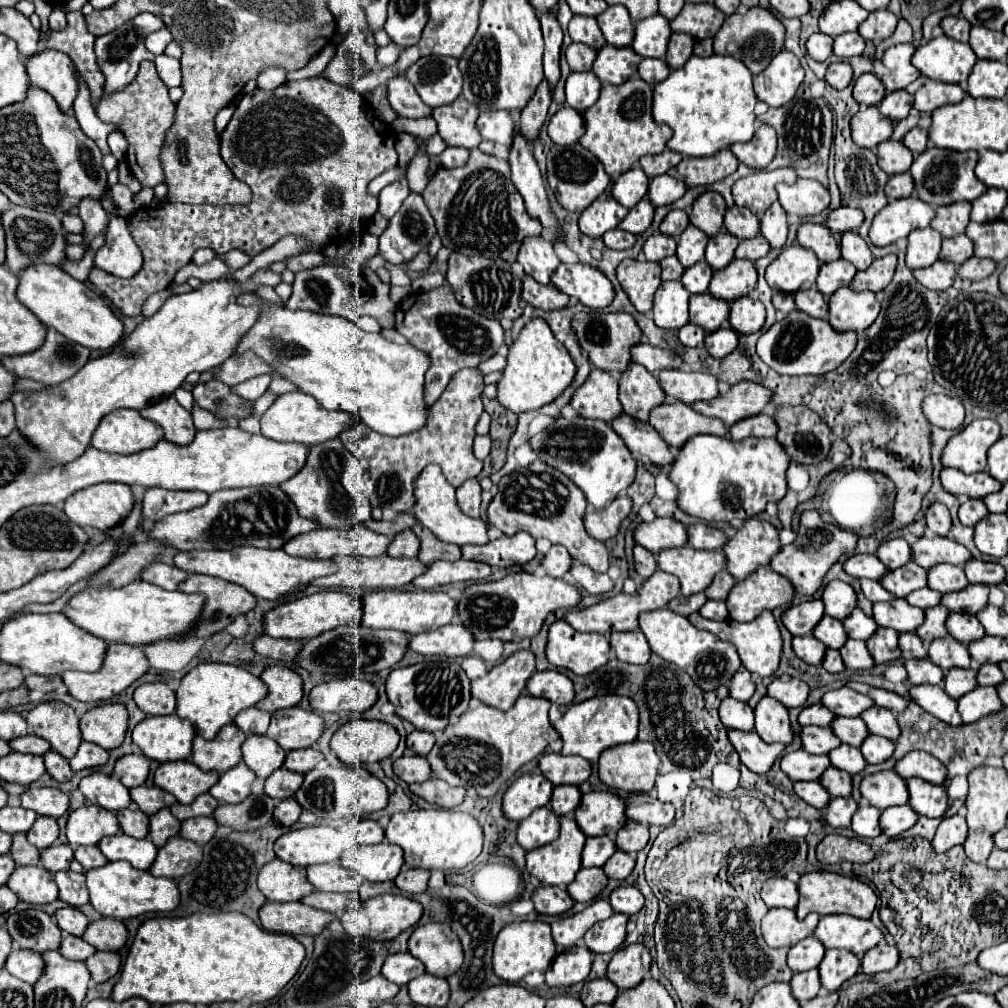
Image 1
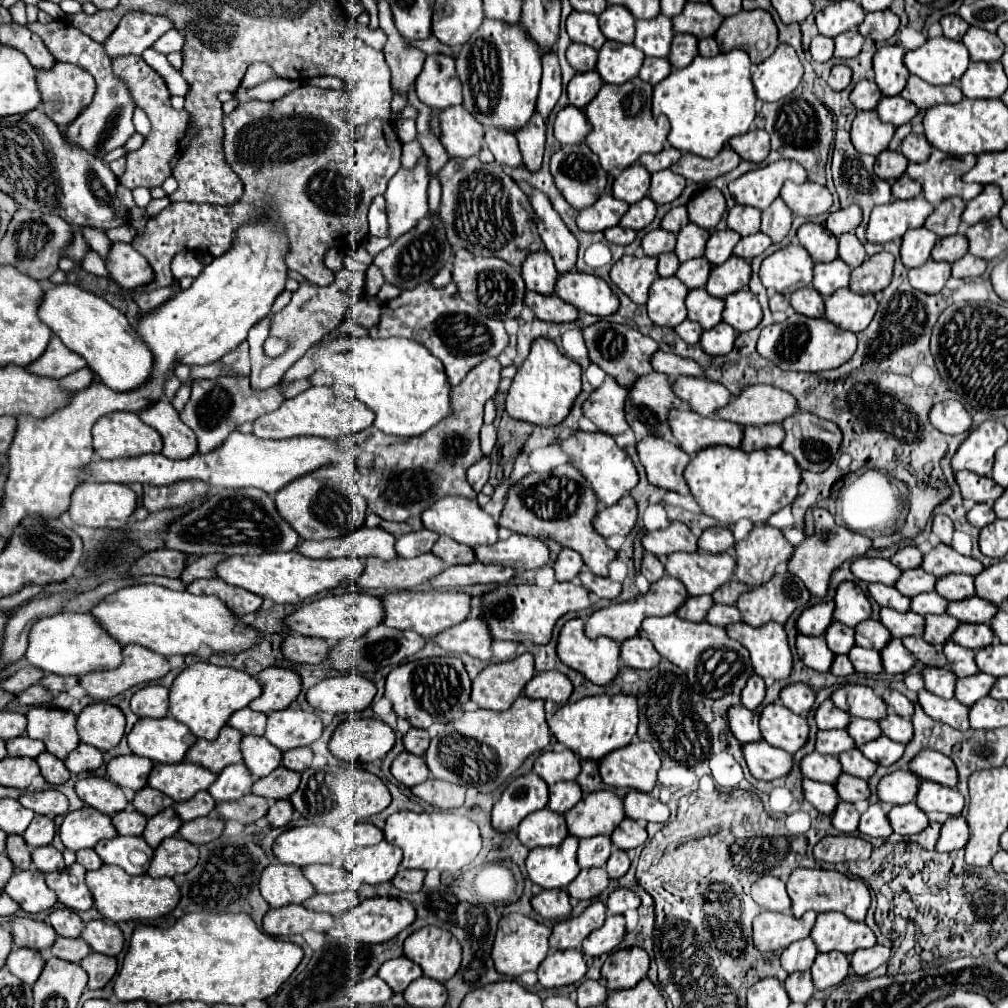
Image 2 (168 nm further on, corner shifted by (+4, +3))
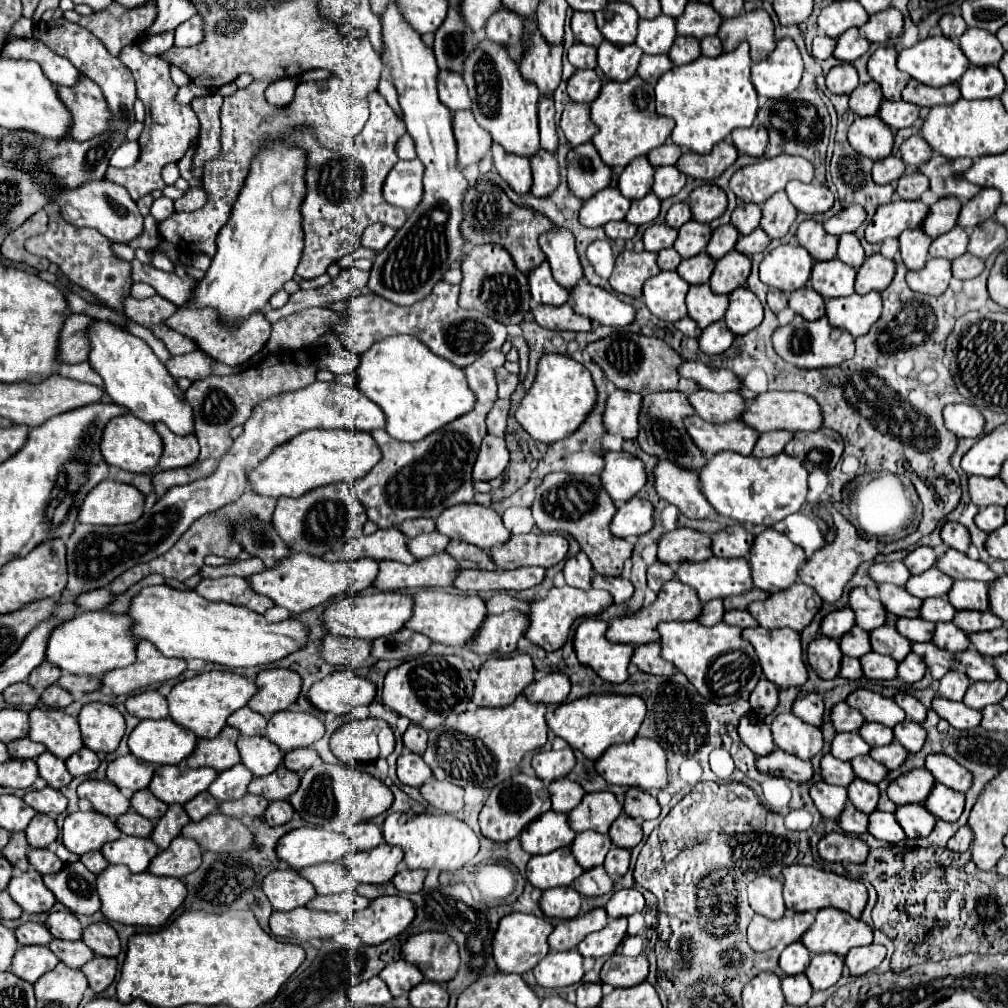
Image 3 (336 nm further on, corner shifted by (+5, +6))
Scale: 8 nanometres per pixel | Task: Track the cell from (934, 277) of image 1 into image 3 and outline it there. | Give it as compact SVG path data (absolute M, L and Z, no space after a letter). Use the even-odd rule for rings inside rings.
M928 259L924 269L920 271L908 271L906 283L912 291L928 293L928 295L940 295L946 291L950 281L950 261L948 259Z

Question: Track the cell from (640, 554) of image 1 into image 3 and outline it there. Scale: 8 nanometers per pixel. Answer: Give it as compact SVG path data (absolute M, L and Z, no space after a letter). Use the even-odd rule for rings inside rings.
M656 561L656 563L652 563L652 565L648 567L648 587L650 587L654 593L658 593L660 587L662 587L668 579L674 579L674 577L676 577L676 573L674 573L674 567L672 567L672 565L666 565L666 563Z

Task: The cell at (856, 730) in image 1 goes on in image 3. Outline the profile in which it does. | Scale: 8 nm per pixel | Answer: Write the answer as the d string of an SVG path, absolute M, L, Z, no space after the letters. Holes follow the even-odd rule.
M864 723L858 733L862 735L862 739L870 745L870 747L880 747L880 745L888 745L894 735L890 727L882 727L882 723Z

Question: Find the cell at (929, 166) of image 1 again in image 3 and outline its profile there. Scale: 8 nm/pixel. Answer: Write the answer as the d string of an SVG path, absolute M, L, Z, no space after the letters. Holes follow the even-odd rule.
M934 155L928 163L920 165L918 171L924 173L930 179L930 189L938 197L958 197L968 201L974 197L980 187L974 183L968 183L966 179L956 179L954 173L962 173L972 165L972 159L946 159L942 155Z

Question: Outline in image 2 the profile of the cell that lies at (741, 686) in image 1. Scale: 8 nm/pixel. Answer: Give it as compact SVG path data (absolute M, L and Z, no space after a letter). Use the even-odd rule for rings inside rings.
M753 674L753 676L747 680L747 686L745 686L743 692L741 692L741 704L747 706L749 710L757 710L757 706L759 706L759 704L763 702L763 698L765 698L765 690L767 690L767 686L765 686L763 678L757 676L757 674Z

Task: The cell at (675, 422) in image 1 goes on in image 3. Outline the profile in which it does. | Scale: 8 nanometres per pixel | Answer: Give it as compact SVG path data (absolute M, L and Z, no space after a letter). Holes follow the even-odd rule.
M690 415L684 419L684 427L694 445L708 459L716 455L716 451L736 451L740 455L752 455L752 447L760 435L740 419L726 423L708 423L698 415Z

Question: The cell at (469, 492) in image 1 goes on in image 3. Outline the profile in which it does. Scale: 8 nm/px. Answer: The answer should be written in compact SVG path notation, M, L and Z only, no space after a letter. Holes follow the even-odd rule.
M486 435L482 439L480 455L478 455L474 471L472 471L474 481L490 481L490 479L502 475L506 465L508 465L508 449L506 449L504 439Z

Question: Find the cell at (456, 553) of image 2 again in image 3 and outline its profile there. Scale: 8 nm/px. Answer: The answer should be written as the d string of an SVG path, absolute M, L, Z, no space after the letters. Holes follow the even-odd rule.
M452 539L446 547L446 553L452 555L462 569L494 569L494 563L488 559L488 553L470 543Z

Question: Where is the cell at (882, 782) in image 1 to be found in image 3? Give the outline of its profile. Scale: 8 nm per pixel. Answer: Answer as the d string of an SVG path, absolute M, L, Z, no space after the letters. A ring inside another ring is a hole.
M912 769L900 777L896 777L888 785L888 797L896 805L904 803L924 803L930 789L934 785L934 777L926 769Z

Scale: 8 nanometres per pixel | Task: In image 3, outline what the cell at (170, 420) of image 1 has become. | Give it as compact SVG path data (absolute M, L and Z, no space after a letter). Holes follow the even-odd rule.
M160 421L154 423L154 429L162 435L162 441L164 441L164 453L158 463L164 471L176 469L176 467L186 467L196 461L198 451L200 451L196 435L176 435Z

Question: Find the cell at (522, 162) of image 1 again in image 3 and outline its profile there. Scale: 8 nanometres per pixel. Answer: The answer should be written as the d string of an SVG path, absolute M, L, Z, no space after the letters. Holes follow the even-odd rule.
M554 225L552 231L540 235L540 247L552 267L552 275L566 289L574 287L582 277L582 265L578 261L574 241L576 239L572 231L558 225Z

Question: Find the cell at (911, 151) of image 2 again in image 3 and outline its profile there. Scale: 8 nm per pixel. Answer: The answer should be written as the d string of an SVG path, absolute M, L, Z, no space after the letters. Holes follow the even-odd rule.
M910 137L900 145L900 153L906 165L918 167L932 157L932 147L922 137Z

